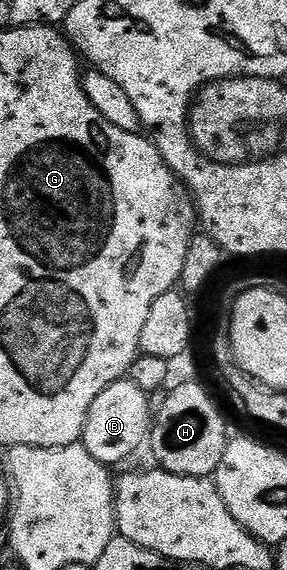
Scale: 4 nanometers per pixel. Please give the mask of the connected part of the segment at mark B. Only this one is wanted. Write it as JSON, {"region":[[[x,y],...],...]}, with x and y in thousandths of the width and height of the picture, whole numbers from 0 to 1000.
{"region":[[[443,665],[401,668],[394,675],[369,679],[369,686],[355,686],[355,693],[341,693],[341,700],[328,700],[328,707],[314,714],[314,728],[300,728],[286,777],[300,784],[300,791],[314,798],[328,798],[328,805],[341,805],[341,812],[401,819],[415,809],[439,807],[498,774],[505,779],[519,772],[533,737],[537,719],[523,714],[516,691],[495,686],[495,679],[467,679],[467,672]]]}

